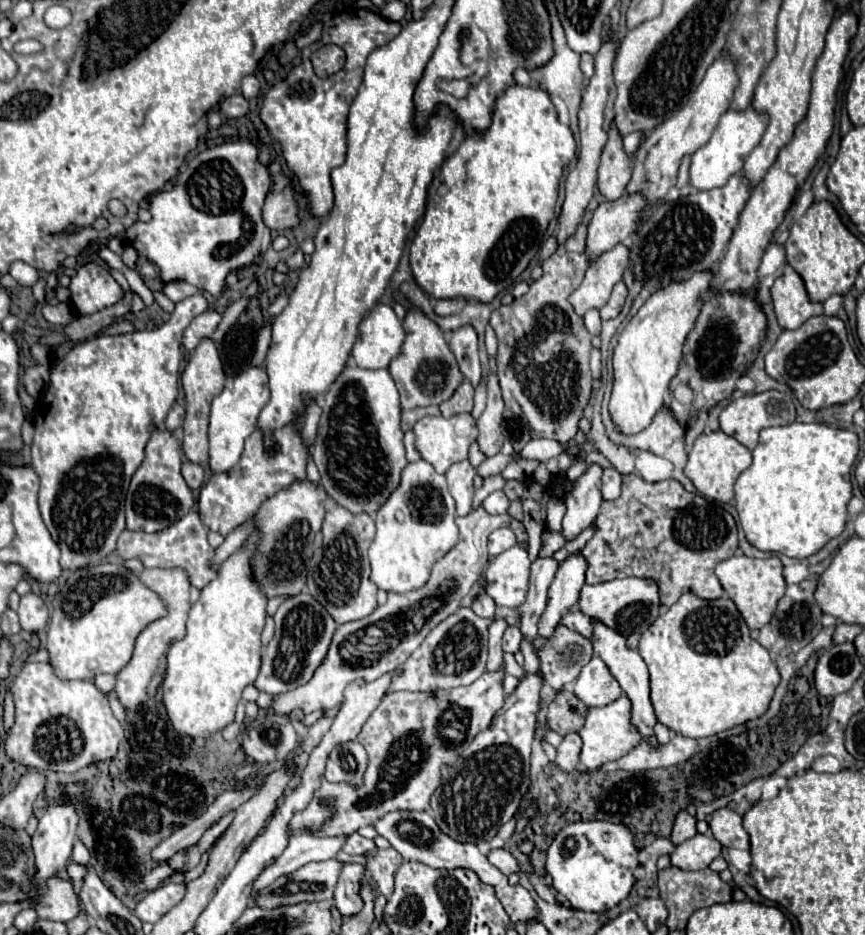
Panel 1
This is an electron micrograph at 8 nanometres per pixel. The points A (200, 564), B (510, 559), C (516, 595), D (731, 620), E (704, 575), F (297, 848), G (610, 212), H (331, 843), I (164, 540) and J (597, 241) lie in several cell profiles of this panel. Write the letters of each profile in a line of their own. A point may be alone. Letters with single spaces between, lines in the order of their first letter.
A I
B C
D
E
F H
G J

